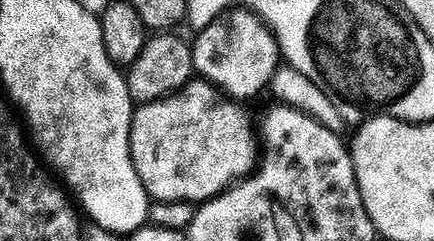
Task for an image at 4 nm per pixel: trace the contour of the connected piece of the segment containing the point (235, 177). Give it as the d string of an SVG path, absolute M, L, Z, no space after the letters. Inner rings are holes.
M192 79L175 95L139 106L133 112L134 167L153 202L212 201L252 176L258 165L254 121L248 118L243 104L221 97L216 86L203 79Z

